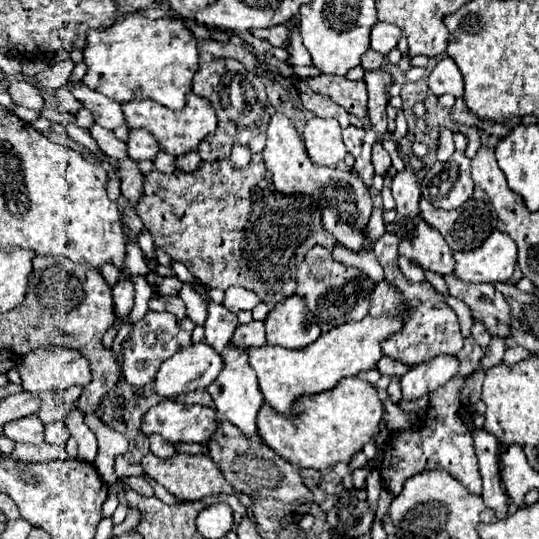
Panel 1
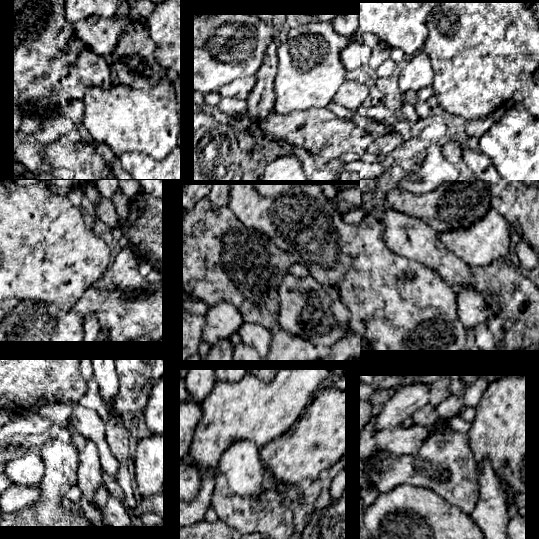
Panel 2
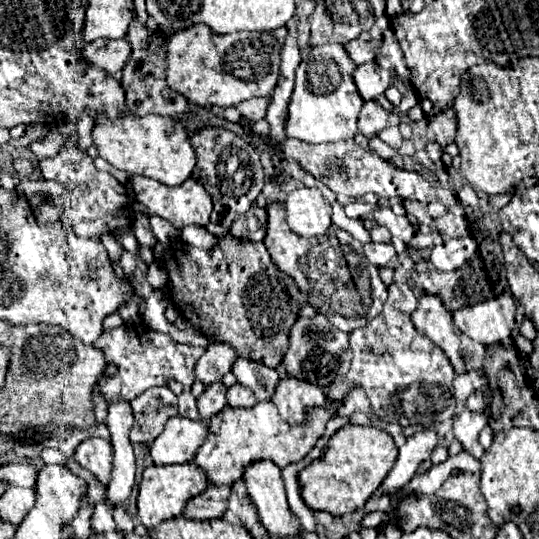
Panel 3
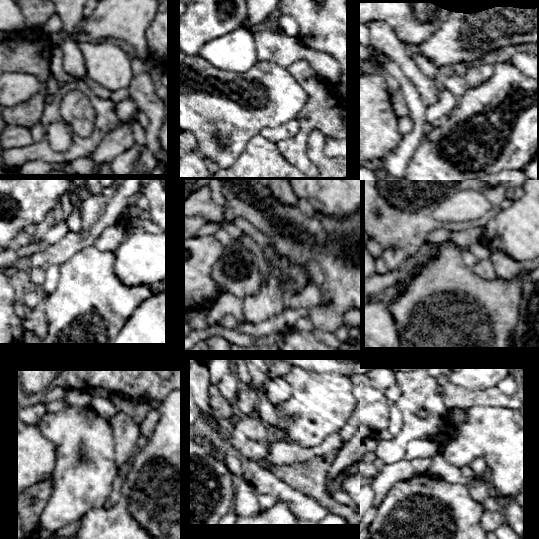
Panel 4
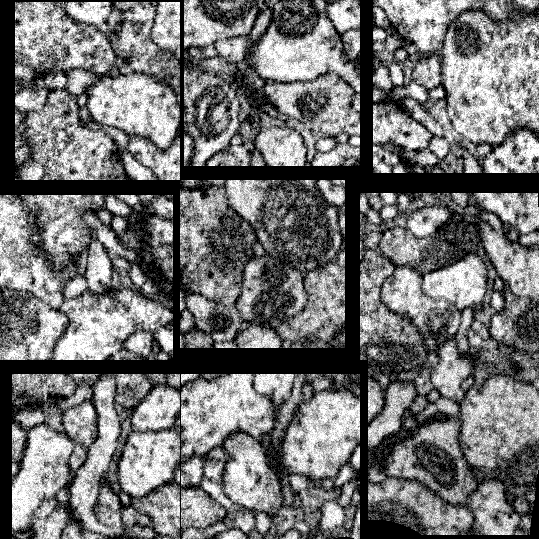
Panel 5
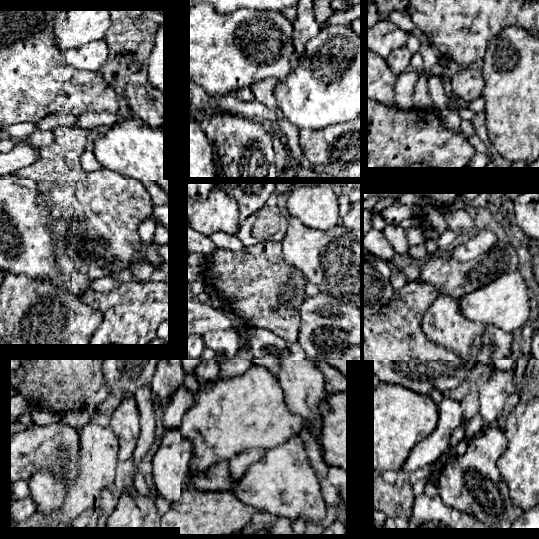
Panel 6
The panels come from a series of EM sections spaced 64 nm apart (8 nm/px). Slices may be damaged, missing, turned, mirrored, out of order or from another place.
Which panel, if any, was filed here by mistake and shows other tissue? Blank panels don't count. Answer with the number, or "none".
4

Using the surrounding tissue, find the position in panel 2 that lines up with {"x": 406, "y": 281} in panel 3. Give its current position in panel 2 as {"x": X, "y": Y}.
{"x": 372, "y": 209}

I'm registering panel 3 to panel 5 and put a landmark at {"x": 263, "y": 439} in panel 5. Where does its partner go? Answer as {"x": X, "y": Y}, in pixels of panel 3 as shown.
{"x": 289, "y": 473}

